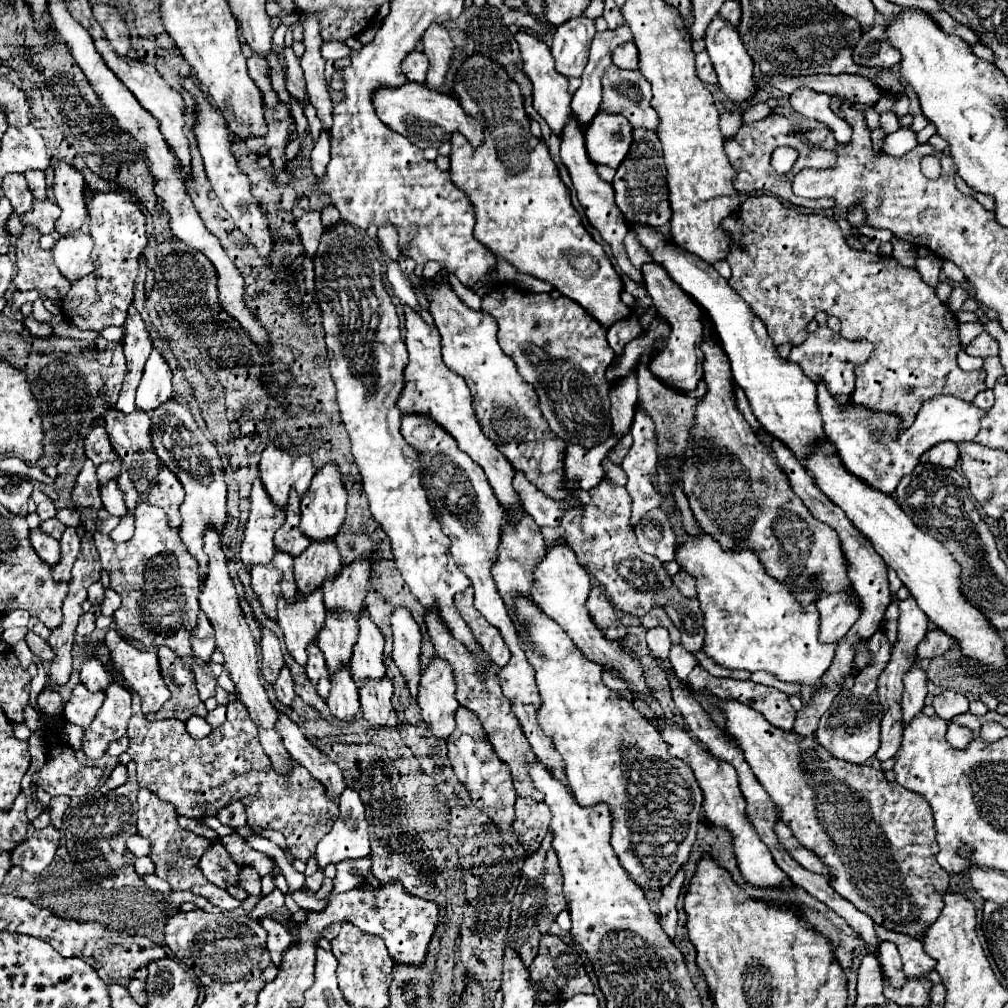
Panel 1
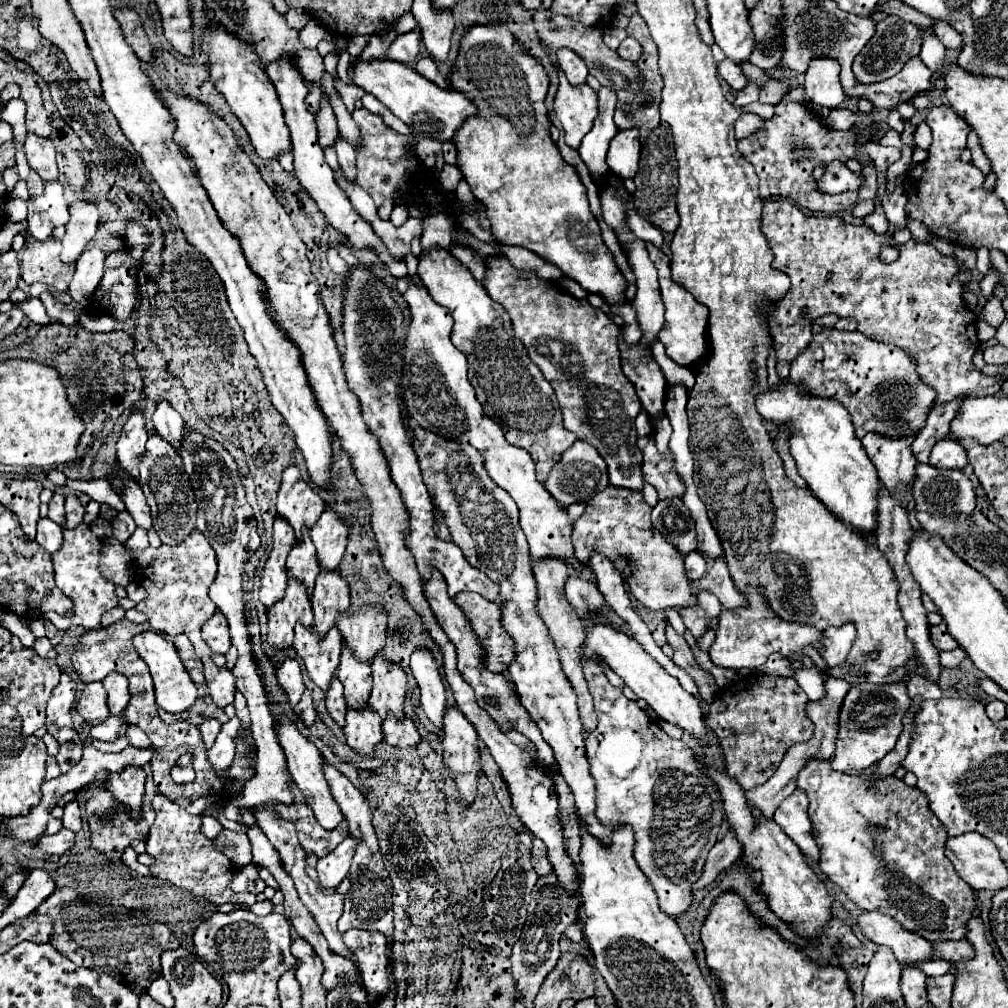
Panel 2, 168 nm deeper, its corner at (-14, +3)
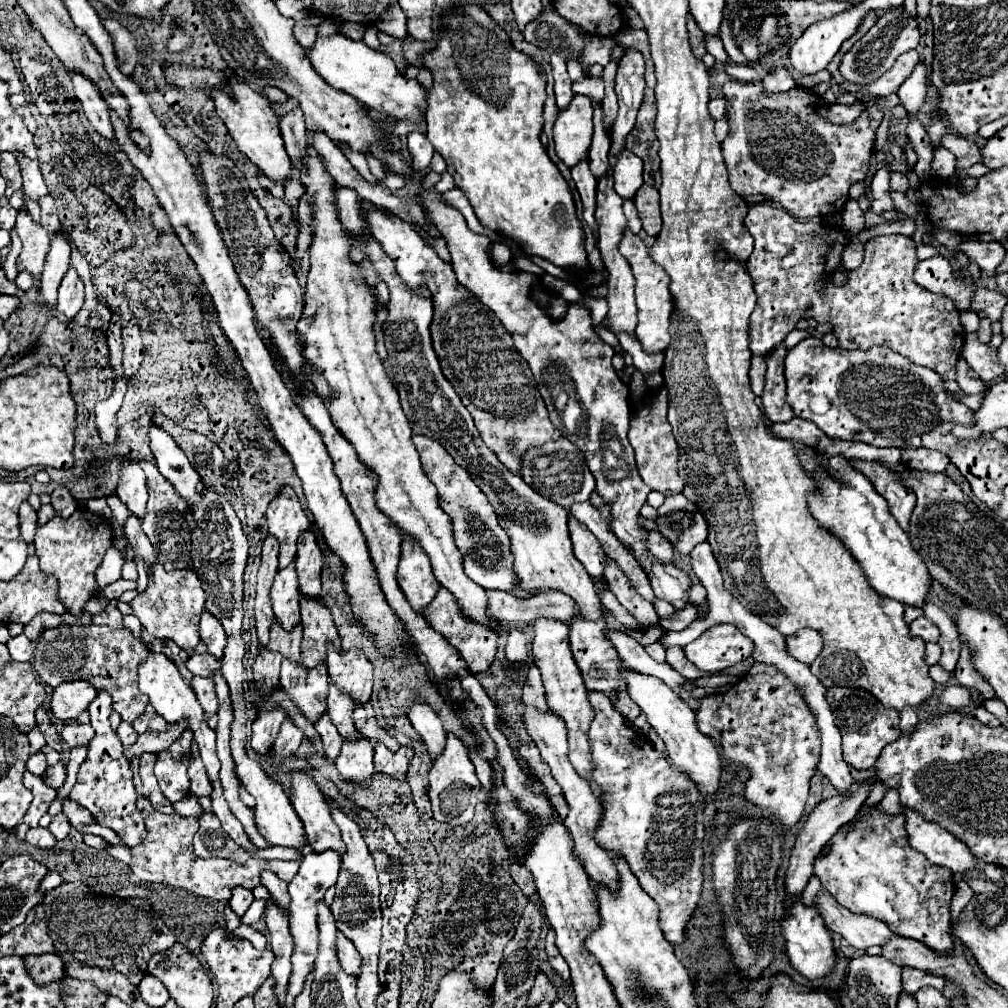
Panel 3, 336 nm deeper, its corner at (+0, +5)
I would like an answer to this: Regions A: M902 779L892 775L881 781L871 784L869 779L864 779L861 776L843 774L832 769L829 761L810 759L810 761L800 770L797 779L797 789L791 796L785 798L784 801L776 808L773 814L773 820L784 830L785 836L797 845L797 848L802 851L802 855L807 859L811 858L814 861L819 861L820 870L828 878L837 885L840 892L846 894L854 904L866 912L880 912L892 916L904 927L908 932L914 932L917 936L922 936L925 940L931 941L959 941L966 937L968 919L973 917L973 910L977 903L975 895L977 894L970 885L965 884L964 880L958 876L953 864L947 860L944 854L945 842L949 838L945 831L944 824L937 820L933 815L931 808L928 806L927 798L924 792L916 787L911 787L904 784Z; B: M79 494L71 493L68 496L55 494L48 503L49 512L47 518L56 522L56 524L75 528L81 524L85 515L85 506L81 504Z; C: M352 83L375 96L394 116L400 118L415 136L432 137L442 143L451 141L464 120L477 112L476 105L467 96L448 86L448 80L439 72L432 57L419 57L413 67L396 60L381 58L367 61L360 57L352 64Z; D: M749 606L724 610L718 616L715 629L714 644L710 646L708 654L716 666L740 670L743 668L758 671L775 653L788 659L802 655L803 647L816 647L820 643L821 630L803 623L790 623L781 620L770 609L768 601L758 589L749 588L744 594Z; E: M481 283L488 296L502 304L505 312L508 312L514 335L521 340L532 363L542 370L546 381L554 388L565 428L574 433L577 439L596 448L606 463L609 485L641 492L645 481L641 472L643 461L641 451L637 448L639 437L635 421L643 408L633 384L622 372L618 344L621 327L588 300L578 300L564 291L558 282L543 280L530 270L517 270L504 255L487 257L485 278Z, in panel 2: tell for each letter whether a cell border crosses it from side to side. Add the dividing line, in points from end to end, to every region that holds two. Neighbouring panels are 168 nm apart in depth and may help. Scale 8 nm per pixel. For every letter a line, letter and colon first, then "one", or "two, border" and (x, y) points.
A: two, border (797, 789), (801, 788), (808, 799), (807, 811), (813, 840), (818, 847), (819, 860)
B: two, border (65, 498), (64, 512), (64, 526)
C: two, border (414, 66), (427, 79), (442, 88), (448, 87)
D: one
E: one

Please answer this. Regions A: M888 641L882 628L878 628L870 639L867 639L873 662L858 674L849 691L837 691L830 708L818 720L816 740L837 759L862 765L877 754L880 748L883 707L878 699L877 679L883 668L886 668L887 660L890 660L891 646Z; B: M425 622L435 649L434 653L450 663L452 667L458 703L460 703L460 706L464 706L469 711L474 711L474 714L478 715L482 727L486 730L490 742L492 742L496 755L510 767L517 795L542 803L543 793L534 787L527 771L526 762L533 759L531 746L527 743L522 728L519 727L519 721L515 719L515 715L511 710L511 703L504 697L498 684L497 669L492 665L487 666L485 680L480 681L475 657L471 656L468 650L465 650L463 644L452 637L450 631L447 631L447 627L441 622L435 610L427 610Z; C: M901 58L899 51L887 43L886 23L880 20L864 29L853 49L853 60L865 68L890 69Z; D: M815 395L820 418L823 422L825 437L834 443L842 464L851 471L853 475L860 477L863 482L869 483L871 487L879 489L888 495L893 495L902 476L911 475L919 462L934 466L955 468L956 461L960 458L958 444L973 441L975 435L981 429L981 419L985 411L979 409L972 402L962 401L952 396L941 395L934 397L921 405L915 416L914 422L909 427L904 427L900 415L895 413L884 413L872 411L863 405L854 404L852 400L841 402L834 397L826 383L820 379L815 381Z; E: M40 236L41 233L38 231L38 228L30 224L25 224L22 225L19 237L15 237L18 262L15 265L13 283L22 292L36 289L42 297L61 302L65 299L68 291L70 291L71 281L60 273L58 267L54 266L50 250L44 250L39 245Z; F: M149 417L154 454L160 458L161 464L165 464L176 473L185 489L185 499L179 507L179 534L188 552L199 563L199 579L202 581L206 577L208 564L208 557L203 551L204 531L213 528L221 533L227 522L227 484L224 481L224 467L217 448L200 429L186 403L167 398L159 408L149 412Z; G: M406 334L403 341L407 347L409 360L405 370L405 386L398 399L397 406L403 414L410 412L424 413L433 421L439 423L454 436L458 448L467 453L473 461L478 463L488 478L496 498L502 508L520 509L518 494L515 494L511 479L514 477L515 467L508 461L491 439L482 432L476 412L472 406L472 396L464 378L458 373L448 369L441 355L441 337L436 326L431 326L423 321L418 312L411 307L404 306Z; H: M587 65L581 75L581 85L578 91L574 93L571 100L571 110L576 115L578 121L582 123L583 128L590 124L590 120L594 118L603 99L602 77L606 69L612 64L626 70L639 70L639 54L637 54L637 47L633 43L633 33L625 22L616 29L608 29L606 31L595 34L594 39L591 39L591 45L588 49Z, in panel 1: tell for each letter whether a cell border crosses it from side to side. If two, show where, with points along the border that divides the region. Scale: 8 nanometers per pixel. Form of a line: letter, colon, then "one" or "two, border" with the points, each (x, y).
A: one
B: one
C: one
D: two, border (957, 444), (952, 440), (938, 442), (919, 461)
E: one
F: one
G: one
H: two, border (632, 41), (622, 42), (612, 52), (613, 63)

